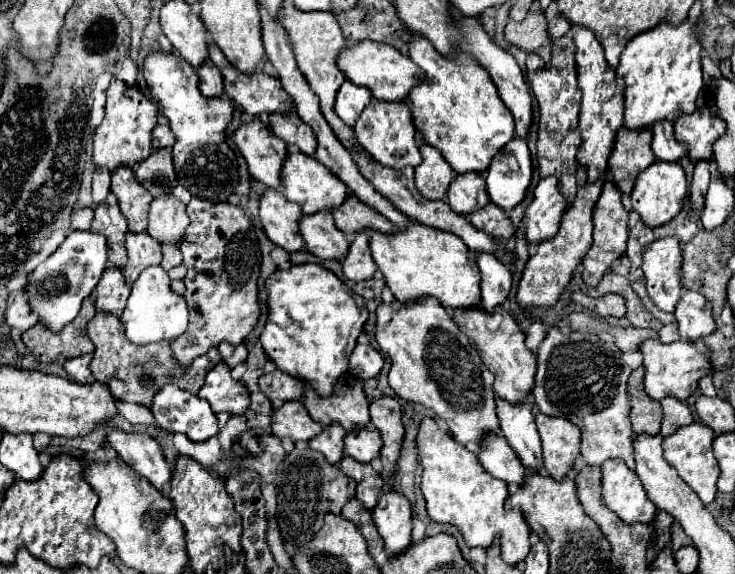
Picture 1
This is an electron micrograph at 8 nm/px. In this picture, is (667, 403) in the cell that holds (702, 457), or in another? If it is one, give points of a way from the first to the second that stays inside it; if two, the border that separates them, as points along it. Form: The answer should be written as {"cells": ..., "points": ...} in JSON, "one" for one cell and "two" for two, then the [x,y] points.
{"cells":"two","points":[[663,438],[667,438],[668,436],[675,434],[676,430],[679,430],[681,427],[684,426],[689,426],[690,424],[693,424],[696,420]]}

